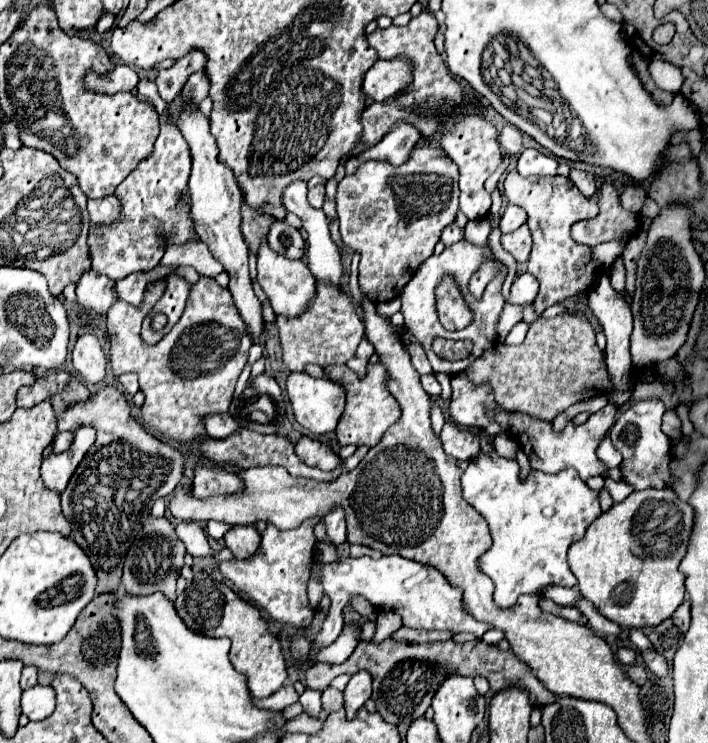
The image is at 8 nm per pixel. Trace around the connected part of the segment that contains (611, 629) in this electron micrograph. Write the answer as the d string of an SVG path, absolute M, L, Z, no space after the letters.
M582 600L578 608L580 608L582 614L588 618L588 622L592 624L592 630L594 630L594 632L598 632L598 634L612 634L614 638L620 638L620 626L614 624L614 622L610 622L610 620L606 620L606 618L602 618L602 616L592 608L592 604L590 604L588 600Z

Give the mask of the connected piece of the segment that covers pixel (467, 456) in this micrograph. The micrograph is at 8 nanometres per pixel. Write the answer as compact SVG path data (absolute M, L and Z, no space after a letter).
M446 420L444 424L440 432L440 440L442 440L444 452L458 460L472 460L472 454L480 452L480 434L462 430L450 420Z

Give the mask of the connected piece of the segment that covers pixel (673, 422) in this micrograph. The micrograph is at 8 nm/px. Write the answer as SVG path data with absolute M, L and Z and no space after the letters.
M666 410L664 422L662 422L662 432L664 432L668 438L676 438L676 436L682 434L682 432L680 432L680 426L682 426L682 422L680 422L676 410Z

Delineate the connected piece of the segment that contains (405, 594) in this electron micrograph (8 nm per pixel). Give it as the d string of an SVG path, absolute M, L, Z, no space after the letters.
M362 556L362 558L342 558L326 566L312 566L314 574L320 574L320 582L324 592L332 600L332 616L326 616L320 634L314 638L314 652L316 648L328 646L336 640L342 630L344 618L342 610L350 602L352 596L364 596L374 608L384 612L394 610L402 616L404 626L410 628L426 628L426 630L450 630L450 632L472 632L482 638L492 626L486 622L474 620L474 616L466 610L462 590L452 586L434 566L418 564L414 560L406 560L402 556L382 556L378 560Z

